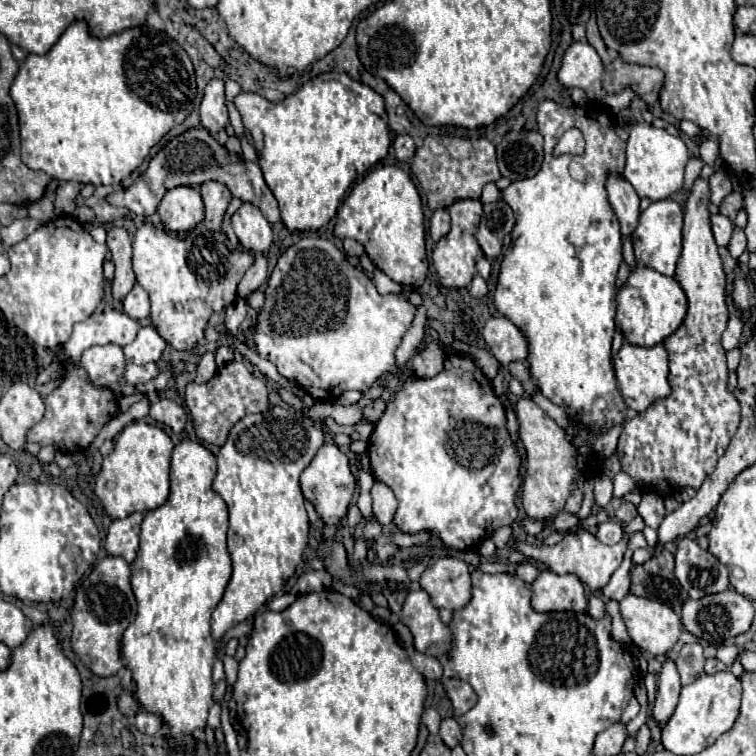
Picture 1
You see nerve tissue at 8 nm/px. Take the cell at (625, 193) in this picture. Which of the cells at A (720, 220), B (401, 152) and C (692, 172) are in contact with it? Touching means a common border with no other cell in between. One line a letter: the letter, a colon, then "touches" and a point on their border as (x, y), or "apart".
A: apart
B: apart
C: apart

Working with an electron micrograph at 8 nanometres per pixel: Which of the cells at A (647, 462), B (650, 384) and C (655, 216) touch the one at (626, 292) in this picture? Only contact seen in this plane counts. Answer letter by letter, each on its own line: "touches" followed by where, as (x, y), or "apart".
A: touches (686, 308)
B: touches (642, 346)
C: touches (655, 270)

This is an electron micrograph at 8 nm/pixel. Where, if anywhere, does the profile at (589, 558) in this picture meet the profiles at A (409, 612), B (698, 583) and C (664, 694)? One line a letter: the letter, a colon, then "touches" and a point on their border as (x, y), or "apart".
A: apart
B: apart
C: apart

